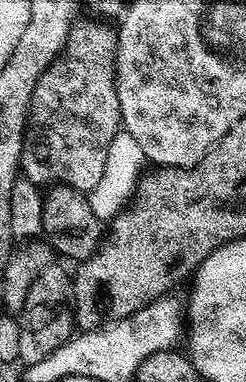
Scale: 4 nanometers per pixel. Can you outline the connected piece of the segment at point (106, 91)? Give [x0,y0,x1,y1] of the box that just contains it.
[33,23,122,141]

